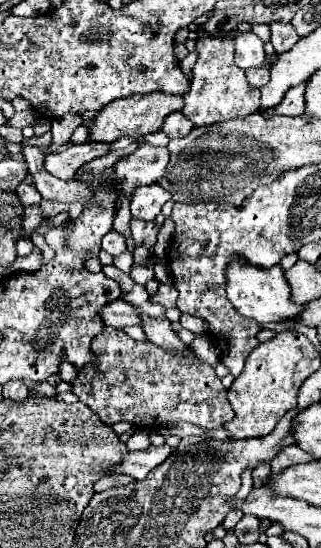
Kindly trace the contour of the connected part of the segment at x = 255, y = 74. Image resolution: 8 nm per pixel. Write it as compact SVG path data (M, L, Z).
M264 66L264 68L252 68L252 70L246 70L246 76L248 76L248 82L256 88L262 88L268 80L270 80L270 68Z

